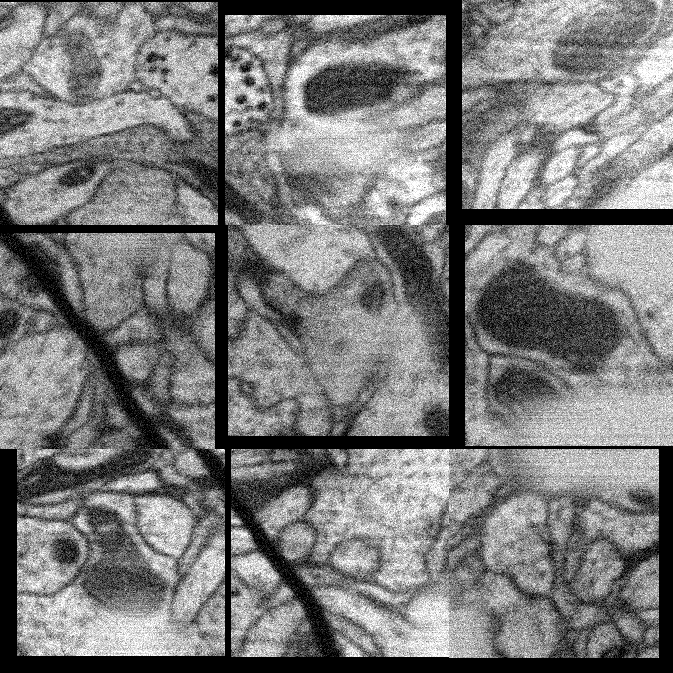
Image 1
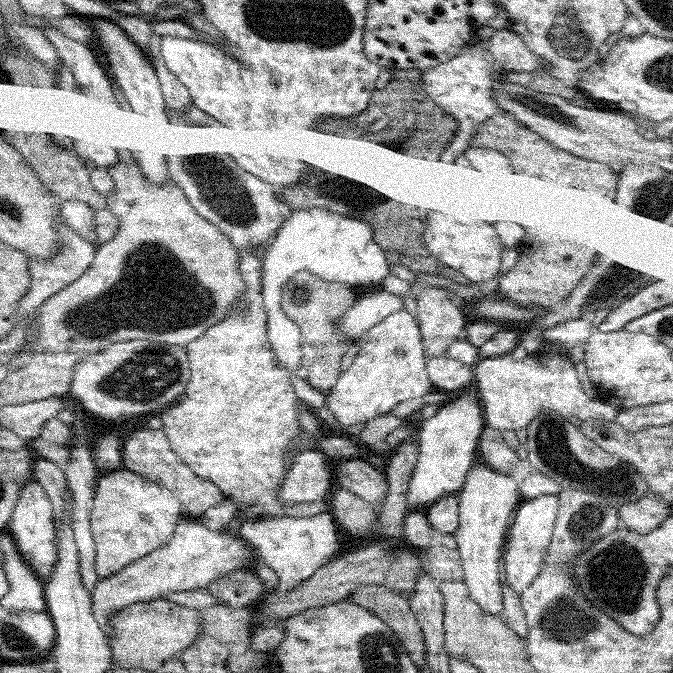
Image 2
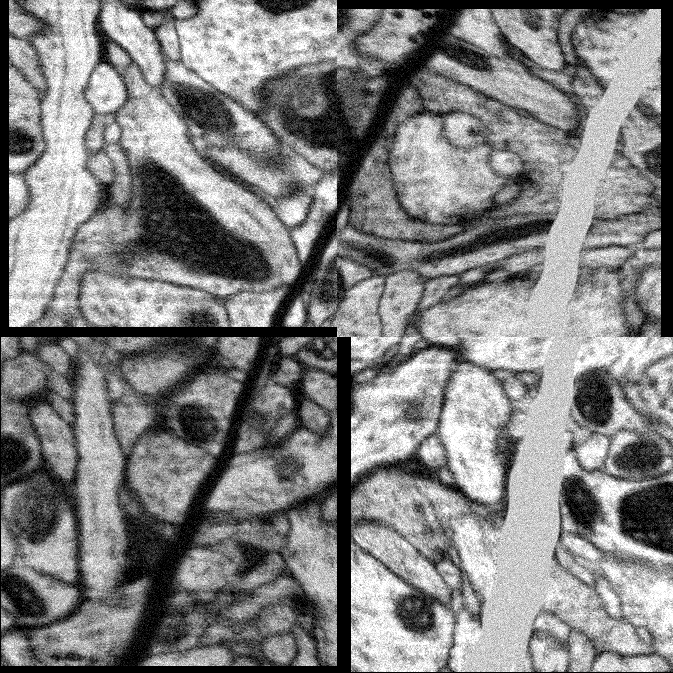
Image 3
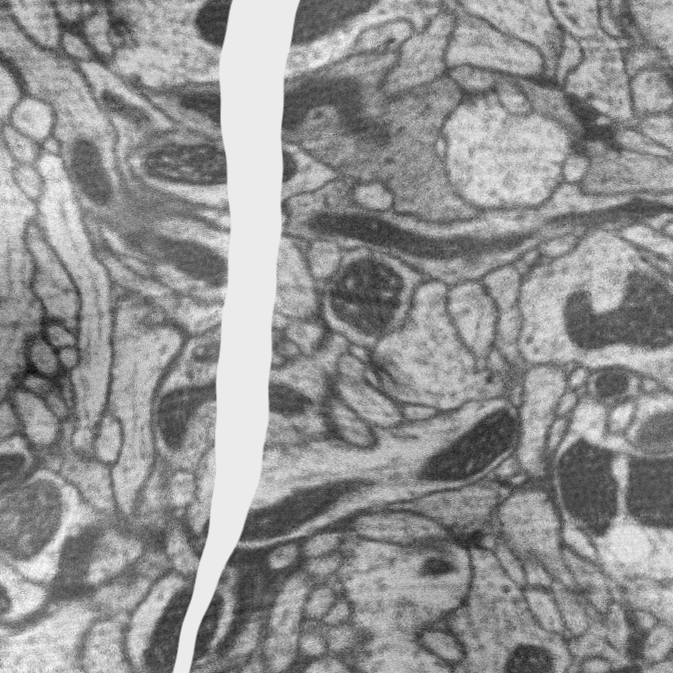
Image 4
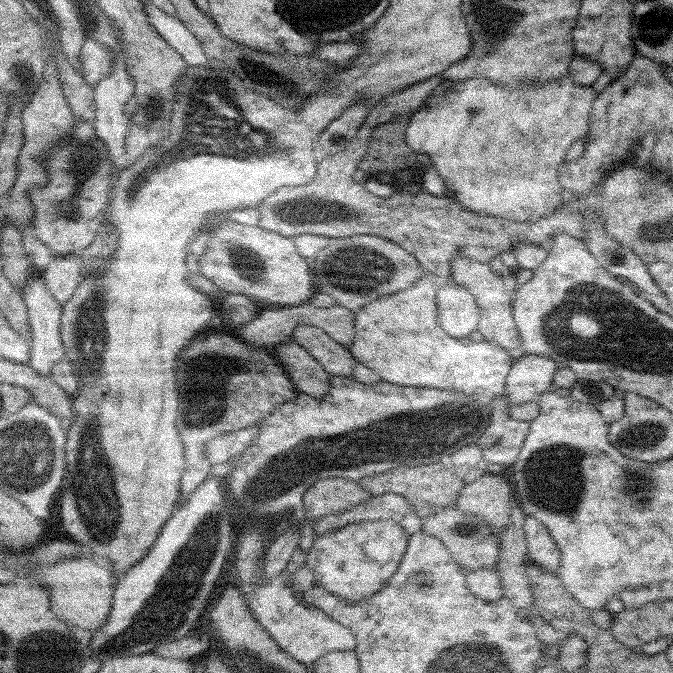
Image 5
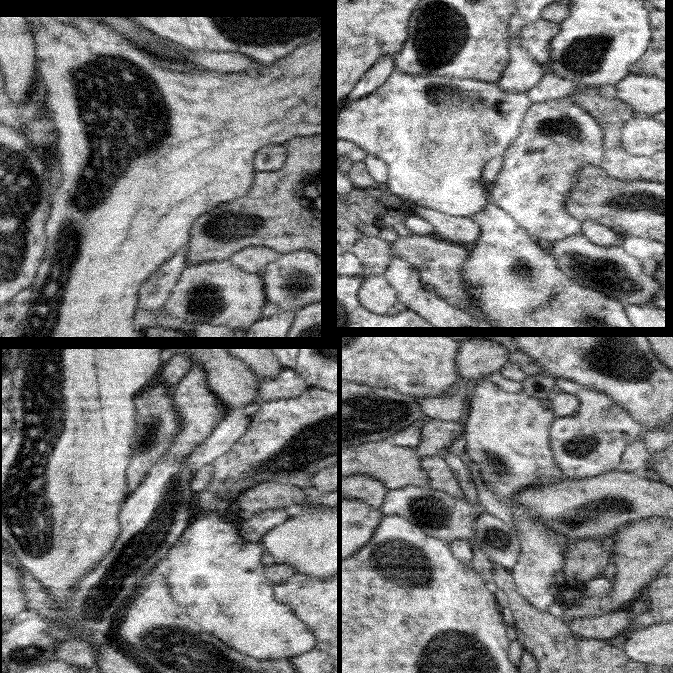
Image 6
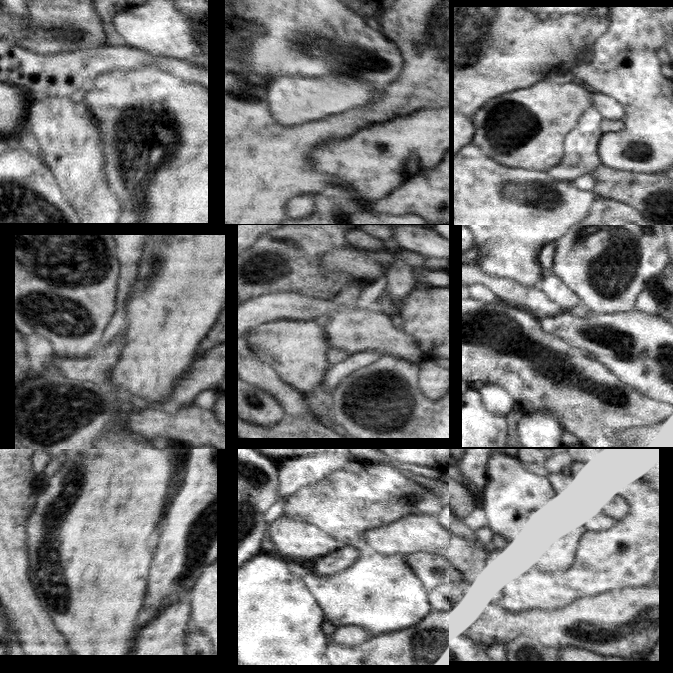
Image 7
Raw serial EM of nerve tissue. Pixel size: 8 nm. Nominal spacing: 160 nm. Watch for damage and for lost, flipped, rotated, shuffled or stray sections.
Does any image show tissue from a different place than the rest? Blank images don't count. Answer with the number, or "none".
none

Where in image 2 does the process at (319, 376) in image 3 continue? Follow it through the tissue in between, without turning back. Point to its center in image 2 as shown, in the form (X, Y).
(358, 476)

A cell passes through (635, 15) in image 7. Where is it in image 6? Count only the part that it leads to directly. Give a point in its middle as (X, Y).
(608, 29)

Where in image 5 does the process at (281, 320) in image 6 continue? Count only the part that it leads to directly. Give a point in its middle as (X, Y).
(338, 324)

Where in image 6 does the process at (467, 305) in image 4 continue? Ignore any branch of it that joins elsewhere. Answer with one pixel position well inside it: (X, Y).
(377, 295)

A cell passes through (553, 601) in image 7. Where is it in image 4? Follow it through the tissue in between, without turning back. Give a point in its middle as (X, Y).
(661, 422)

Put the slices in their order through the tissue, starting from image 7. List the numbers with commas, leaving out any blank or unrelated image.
7, 6, 5, 4, 3, 2, 1

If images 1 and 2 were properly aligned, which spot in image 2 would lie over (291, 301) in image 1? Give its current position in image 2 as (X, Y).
(376, 281)

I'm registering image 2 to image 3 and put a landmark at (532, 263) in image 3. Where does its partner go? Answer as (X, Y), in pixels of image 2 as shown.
(534, 331)

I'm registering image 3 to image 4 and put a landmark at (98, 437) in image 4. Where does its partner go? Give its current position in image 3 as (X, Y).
(103, 427)

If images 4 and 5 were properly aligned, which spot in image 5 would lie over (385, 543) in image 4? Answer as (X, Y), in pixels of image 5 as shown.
(340, 529)

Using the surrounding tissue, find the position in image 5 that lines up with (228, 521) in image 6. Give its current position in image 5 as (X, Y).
(287, 508)

